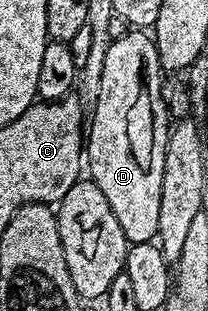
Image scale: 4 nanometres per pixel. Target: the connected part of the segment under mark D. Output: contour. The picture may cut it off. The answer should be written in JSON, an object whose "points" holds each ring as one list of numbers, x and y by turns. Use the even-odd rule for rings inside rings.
{"points":[[129,31,122,38,111,41,103,62,102,78,95,90,97,106,93,109,93,121,87,125,87,173,107,195,119,227,123,227,126,242,143,244,158,236,159,207,163,195,163,167,167,155,167,143,171,132,171,118,166,94,161,94,163,70,157,43,145,31]]}

